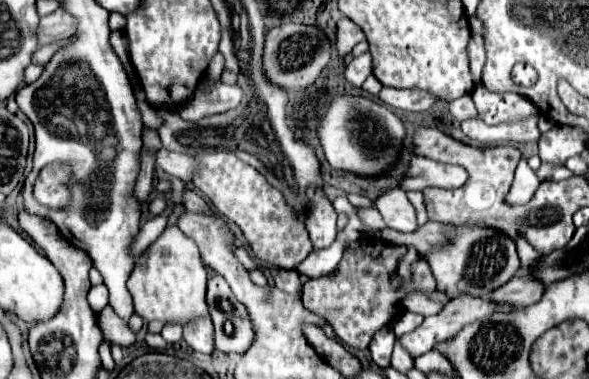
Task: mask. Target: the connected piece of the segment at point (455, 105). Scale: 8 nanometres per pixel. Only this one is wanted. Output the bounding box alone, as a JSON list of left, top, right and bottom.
[448,95,478,121]

